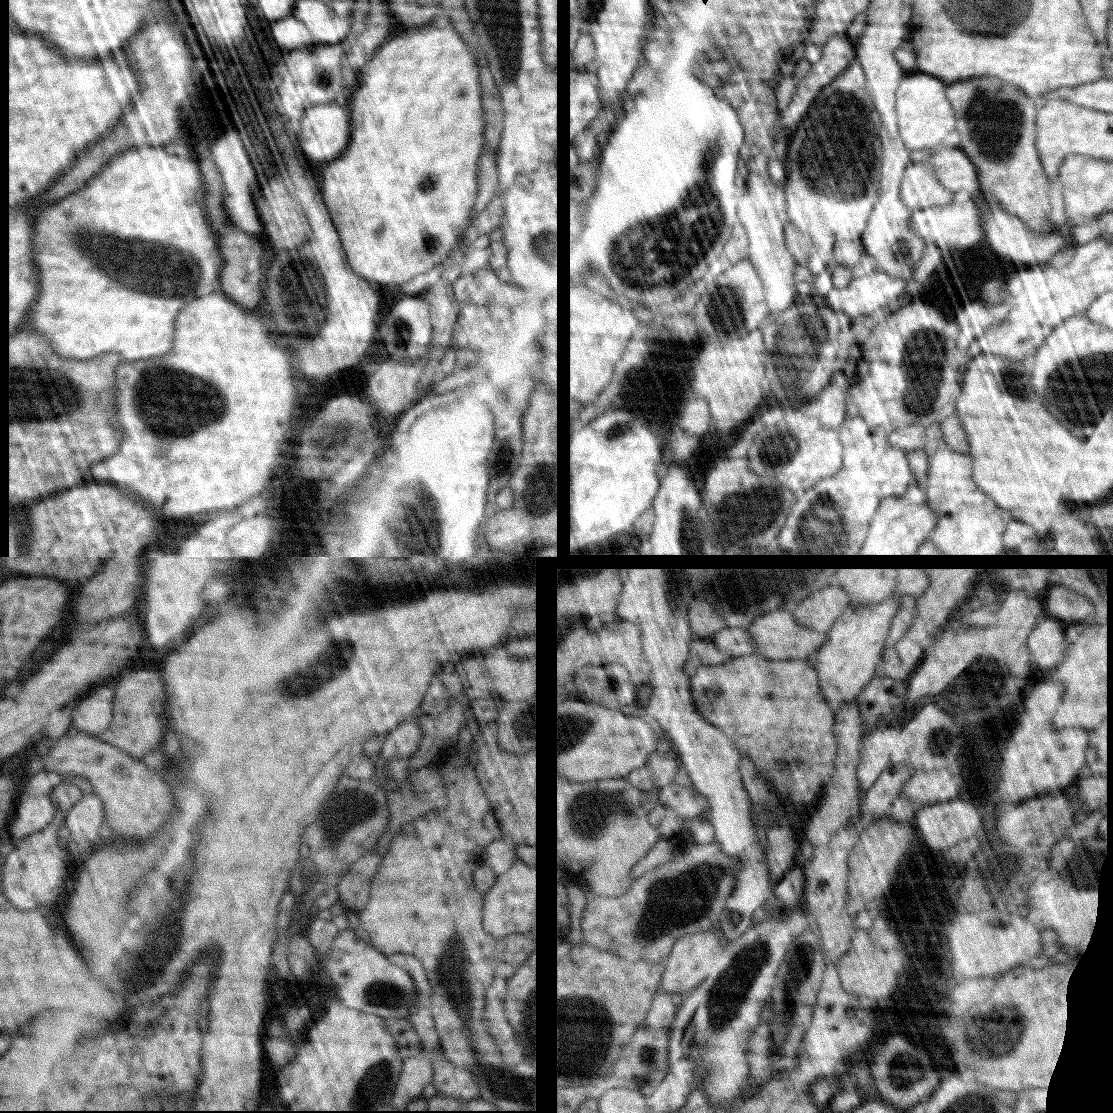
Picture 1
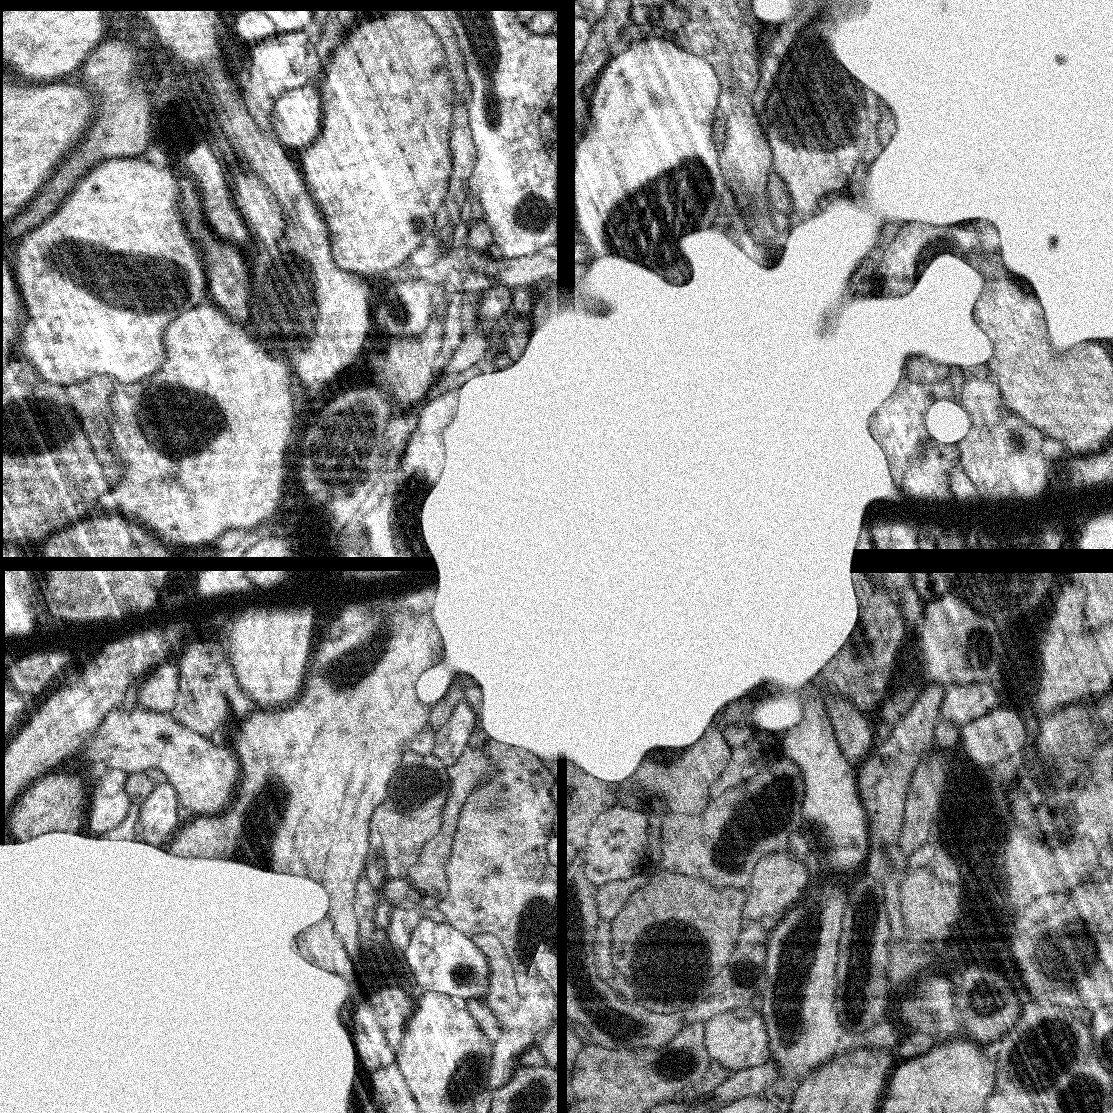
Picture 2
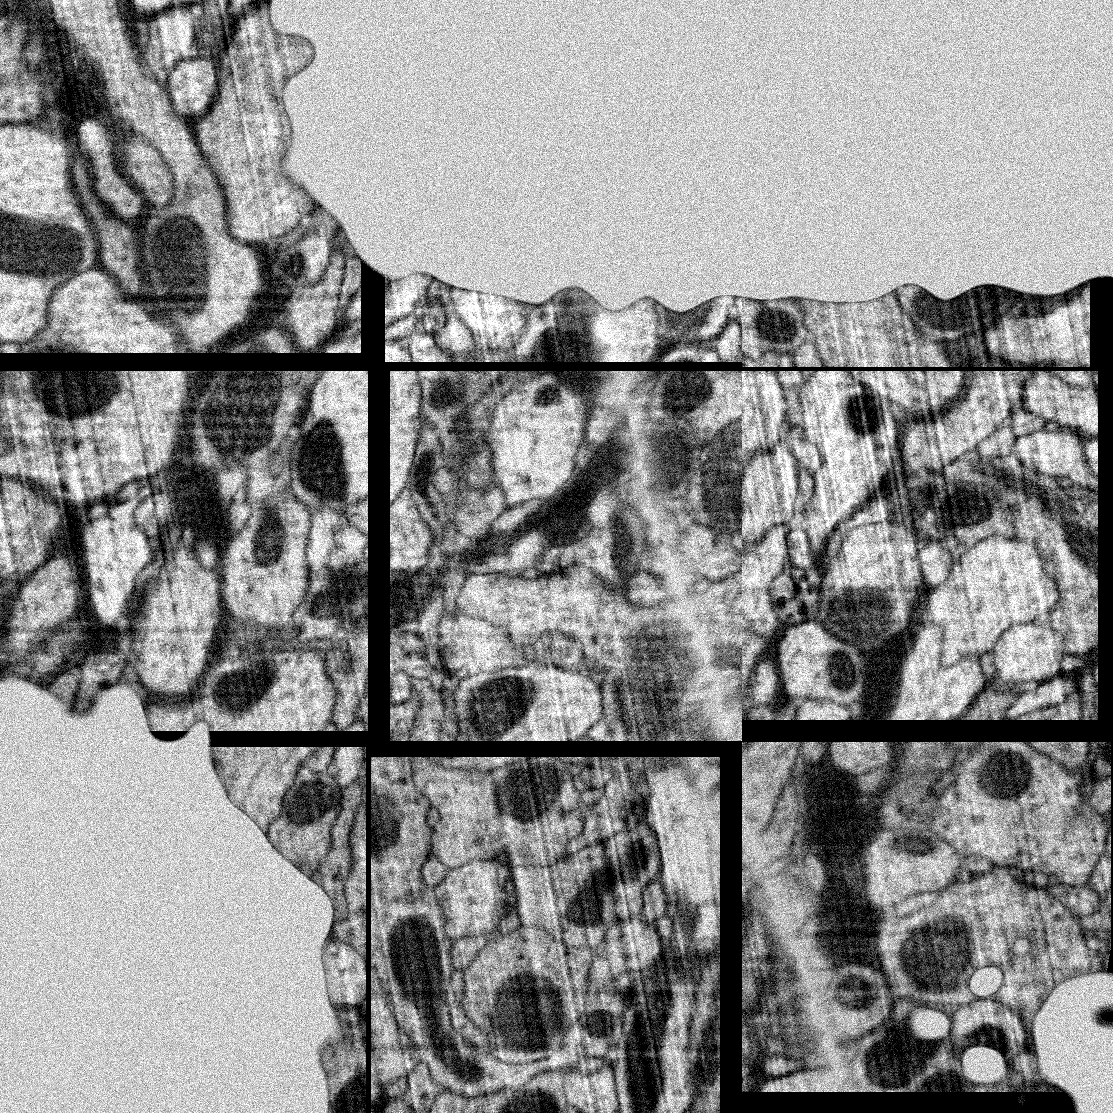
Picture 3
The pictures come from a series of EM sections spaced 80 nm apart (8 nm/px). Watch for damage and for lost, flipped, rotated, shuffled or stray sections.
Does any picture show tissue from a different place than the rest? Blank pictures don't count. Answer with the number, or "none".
none

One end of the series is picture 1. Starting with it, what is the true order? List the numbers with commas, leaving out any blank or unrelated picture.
1, 2, 3

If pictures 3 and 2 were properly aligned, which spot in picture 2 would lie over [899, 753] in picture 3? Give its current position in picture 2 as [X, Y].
[1028, 743]

